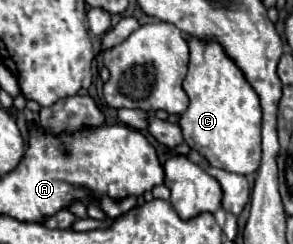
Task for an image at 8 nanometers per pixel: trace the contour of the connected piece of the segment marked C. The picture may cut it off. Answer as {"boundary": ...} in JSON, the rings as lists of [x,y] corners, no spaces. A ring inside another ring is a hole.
{"boundary":[[[190,34],[184,38],[190,48],[190,64],[184,78],[184,90],[190,98],[190,106],[180,116],[180,128],[186,144],[206,156],[216,168],[236,174],[256,172],[262,154],[262,108],[258,94],[216,40],[202,40]]]}

